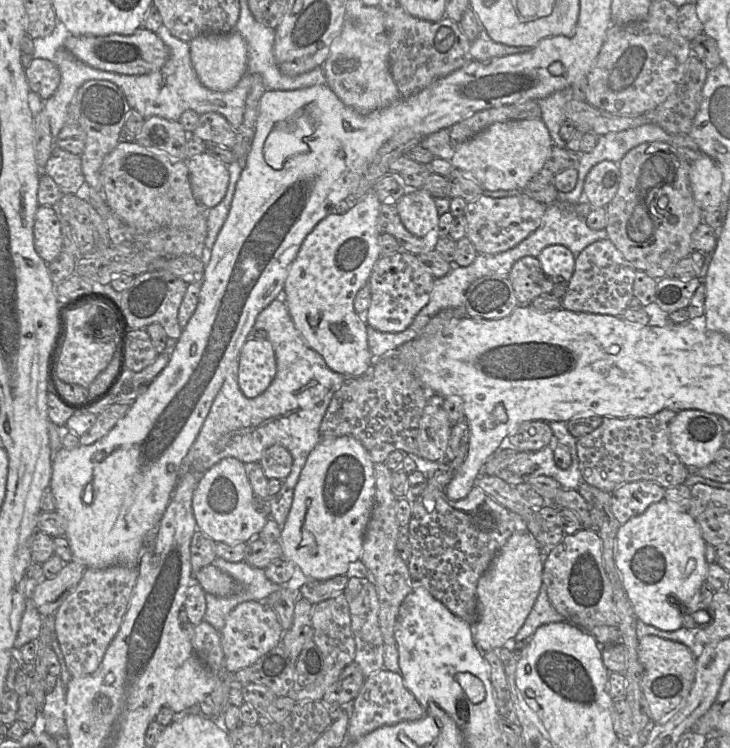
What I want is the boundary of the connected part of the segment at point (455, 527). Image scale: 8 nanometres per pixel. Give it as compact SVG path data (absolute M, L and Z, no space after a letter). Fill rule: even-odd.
M429 478L424 491L412 503L408 524L412 554L407 564L413 589L425 588L455 616L473 625L477 620L476 588L479 578L489 568L507 540L514 533L525 531L528 531L527 524L521 516L499 504L480 487L472 487L468 495L461 500L450 500L444 489L438 488L434 479Z

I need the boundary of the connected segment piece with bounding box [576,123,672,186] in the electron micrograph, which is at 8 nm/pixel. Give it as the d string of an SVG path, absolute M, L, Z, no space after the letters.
M645 123L620 132L598 136L597 144L590 152L579 154L576 184L583 186L586 174L601 161L608 160L619 163L629 150L639 144L645 142L671 143L671 139L672 134L654 123Z

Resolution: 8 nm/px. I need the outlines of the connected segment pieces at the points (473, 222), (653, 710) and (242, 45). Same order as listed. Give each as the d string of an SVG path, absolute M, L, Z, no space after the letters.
M522 193L503 198L493 198L482 194L467 202L464 212L466 236L478 253L497 254L507 251L539 227L546 206Z
M646 635L639 641L639 657L644 666L643 693L648 701L650 719L663 721L675 712L687 698L696 676L696 656L680 642Z
M237 31L229 33L204 34L189 42L192 66L200 82L214 91L232 89L247 71L247 45Z

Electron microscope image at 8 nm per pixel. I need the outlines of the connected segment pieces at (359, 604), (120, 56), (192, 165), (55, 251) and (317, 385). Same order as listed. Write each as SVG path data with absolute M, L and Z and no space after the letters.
M349 577L343 591L349 605L351 629L356 644L354 662L356 662L365 677L376 673L384 667L384 641L379 626L379 599L376 585L366 577Z
M139 28L132 35L70 35L64 47L77 59L93 68L124 75L148 75L156 72L164 66L170 55L163 40L156 33L144 28Z
M208 151L186 159L186 164L196 200L205 209L216 206L227 191L229 182L227 165Z
M40 206L35 214L34 247L46 263L51 263L63 251L61 217L56 207Z
M283 298L274 299L258 314L252 332L256 330L265 330L267 332L267 340L269 340L274 349L277 371L273 381L259 396L247 398L243 395L238 385L238 360L237 363L229 367L201 430L183 459L180 467L180 476L184 471L190 469L198 472L198 474L203 474L214 464L228 457L236 458L244 464L259 463L263 452L267 448L273 445L281 445L290 452L293 460L291 471L282 481L281 489L290 481L291 484L292 482L297 484L309 453L320 441L320 424L334 393L340 388L346 378L354 378L346 377L329 369L321 355L307 345L300 332L296 329Z

